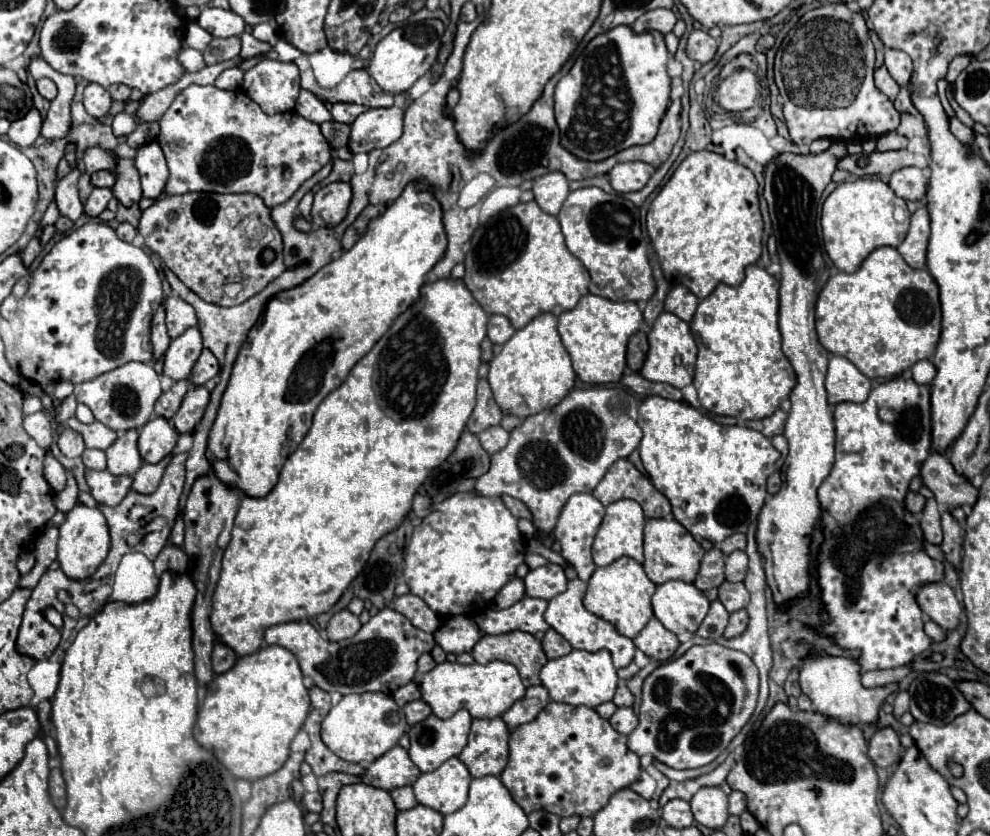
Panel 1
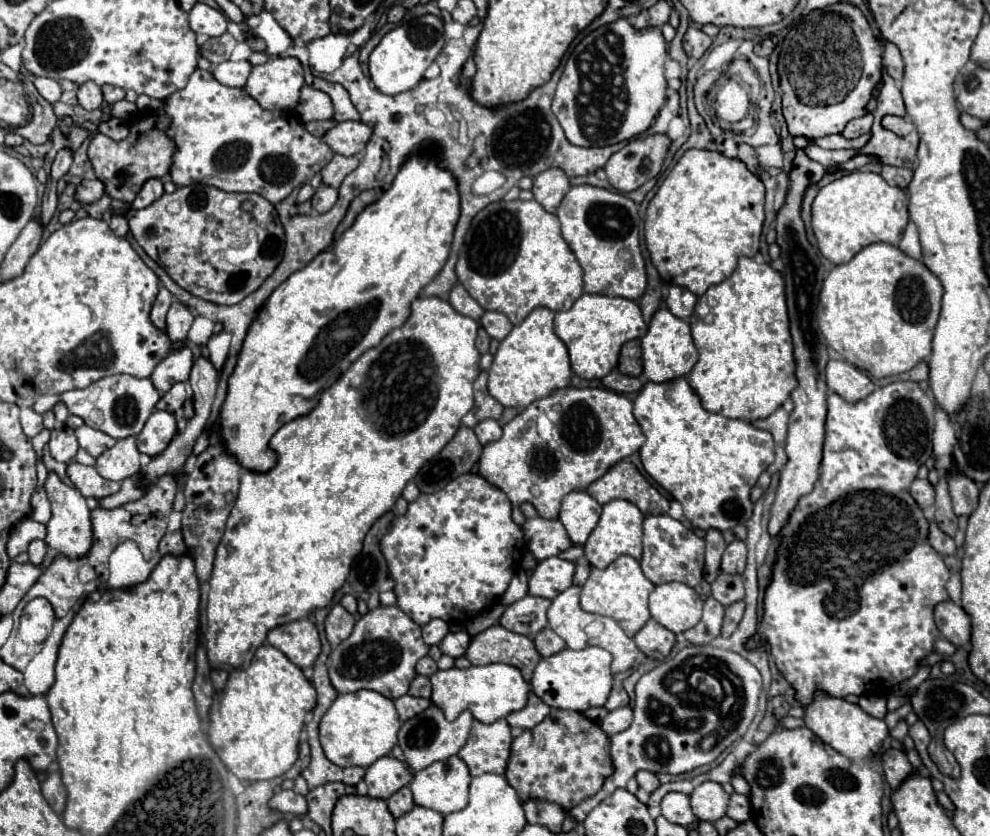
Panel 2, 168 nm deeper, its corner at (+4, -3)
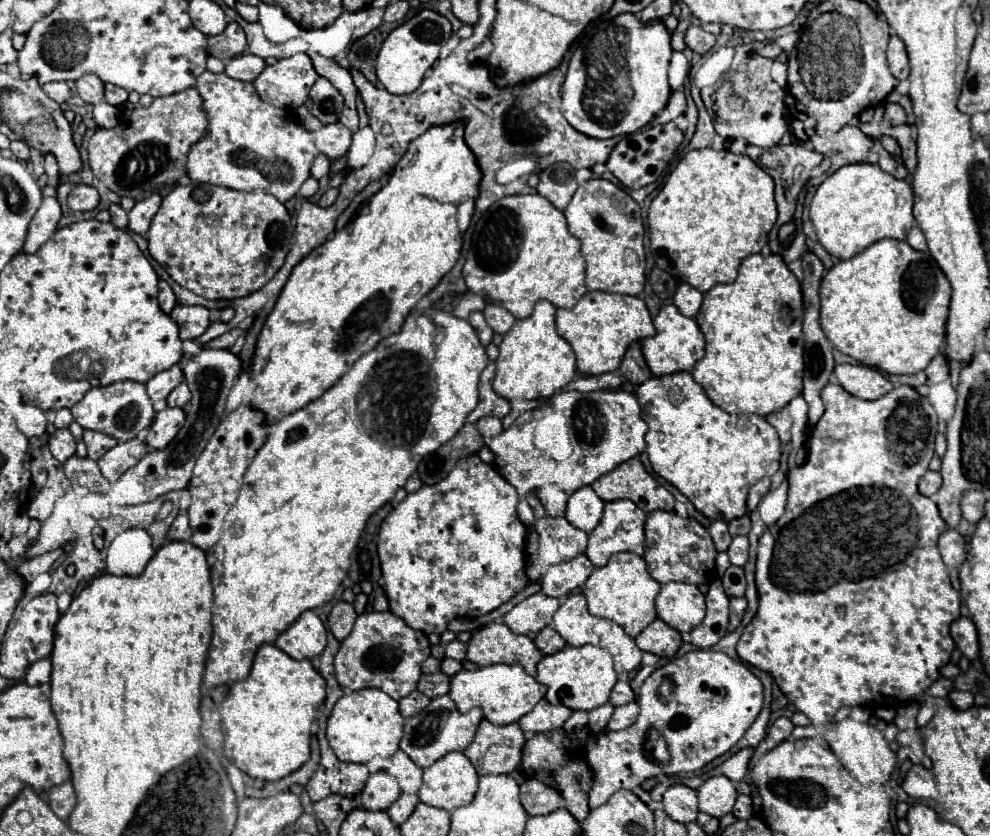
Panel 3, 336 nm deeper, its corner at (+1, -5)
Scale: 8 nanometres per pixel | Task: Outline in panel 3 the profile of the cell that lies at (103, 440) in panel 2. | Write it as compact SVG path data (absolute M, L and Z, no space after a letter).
M84 430L82 442L86 444L88 456L92 460L100 460L110 448L114 448L114 444L118 444L118 440L114 440L112 436L106 436L104 432L94 432L94 430Z

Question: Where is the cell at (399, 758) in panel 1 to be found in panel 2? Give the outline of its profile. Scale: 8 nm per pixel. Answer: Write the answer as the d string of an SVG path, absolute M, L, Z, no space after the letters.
M391 756L379 758L375 764L367 768L365 774L365 784L369 786L369 794L367 794L369 798L387 800L391 794L395 794L409 782L411 778L407 778L405 764Z

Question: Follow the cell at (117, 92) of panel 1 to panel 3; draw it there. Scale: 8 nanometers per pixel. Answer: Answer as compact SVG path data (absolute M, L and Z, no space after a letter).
M106 84L106 102L112 106L122 106L128 100L128 92L120 86Z

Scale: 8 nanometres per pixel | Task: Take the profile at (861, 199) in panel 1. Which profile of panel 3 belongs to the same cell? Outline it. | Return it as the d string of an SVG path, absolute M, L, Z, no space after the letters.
M842 166L816 190L810 202L810 218L828 254L848 260L880 238L906 238L912 226L912 190L904 180L892 178L878 166Z

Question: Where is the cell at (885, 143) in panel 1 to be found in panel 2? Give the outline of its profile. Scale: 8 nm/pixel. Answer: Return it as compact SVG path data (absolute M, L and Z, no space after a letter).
M885 116L881 120L881 124L883 126L889 126L889 130L893 130L899 136L907 136L909 132L915 130L915 126L911 124L911 120L909 118L903 118L903 116Z

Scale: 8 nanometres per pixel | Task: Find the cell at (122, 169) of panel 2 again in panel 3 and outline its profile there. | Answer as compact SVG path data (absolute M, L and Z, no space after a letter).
M188 88L184 92L154 98L150 108L134 108L132 112L122 110L122 116L116 124L116 128L98 128L96 134L88 142L88 156L90 156L90 168L94 176L112 192L118 196L128 196L132 200L140 200L152 192L162 190L166 184L172 184L178 180L186 170L186 154L190 144L202 136L206 130L206 116L200 108L200 94L196 88Z

